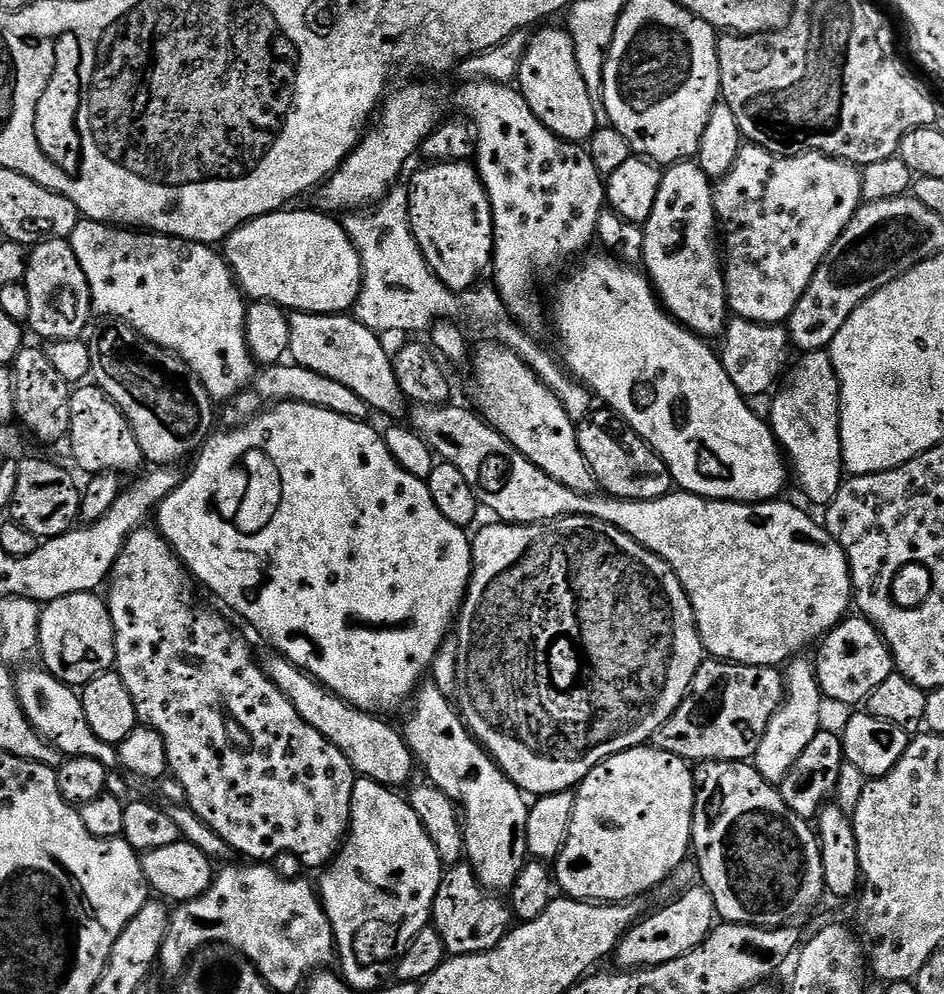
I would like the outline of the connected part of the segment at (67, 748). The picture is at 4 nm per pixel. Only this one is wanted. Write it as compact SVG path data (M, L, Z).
M26 666L23 668L26 669L21 673L18 672L14 678L16 682L16 696L19 698L19 704L22 706L27 720L31 722L35 731L39 732L53 747L59 749L61 755L65 757L94 758L95 761L102 762L109 770L117 769L120 762L119 749L115 745L102 742L94 734L94 730L91 729L90 724L86 722L84 701L81 695L71 685L66 685L55 676L50 675L47 669L38 666Z

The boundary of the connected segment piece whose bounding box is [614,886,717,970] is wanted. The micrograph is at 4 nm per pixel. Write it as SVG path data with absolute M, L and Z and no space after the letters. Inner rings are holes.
M693 886L667 902L669 904L658 909L653 916L645 915L633 924L620 939L620 943L614 949L617 969L653 968L666 962L674 962L674 958L682 958L682 954L692 952L708 937L717 915L714 898L703 886Z

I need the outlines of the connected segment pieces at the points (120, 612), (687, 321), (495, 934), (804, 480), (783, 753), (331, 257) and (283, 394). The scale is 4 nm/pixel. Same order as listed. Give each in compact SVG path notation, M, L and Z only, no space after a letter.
M143 526L128 536L122 554L112 567L110 583L106 588L106 603L108 613L112 619L112 625L116 631L116 663L114 670L126 682L126 690L130 690L130 698L134 698L134 710L136 719L141 725L158 730L162 734L162 742L166 742L166 754L168 755L168 772L171 779L177 780L184 791L184 798L189 808L218 834L232 848L233 853L242 855L252 862L270 862L278 854L289 852L298 854L298 858L304 863L305 869L320 870L335 857L342 847L342 841L348 835L348 826L352 823L352 795L358 779L358 773L350 766L346 754L329 744L310 722L306 722L294 710L290 698L278 690L275 682L269 678L267 672L258 663L252 653L250 645L244 641L240 632L235 632L228 625L224 616L219 616L212 608L203 608L196 604L196 596L192 593L193 577L190 575L183 562L167 540L160 535L155 527Z
M680 161L667 167L662 184L658 190L658 202L654 202L654 210L650 218L642 225L644 230L643 271L649 280L665 312L684 325L689 332L701 338L719 337L723 333L729 319L728 291L724 285L724 269L722 252L718 247L718 221L714 210L714 191L712 182L699 164L695 161Z
M461 862L451 865L441 875L438 894L434 894L430 924L442 938L449 957L469 956L489 952L502 943L513 927L514 917L511 908L499 895L481 886L472 865Z
M827 351L801 355L773 395L772 432L785 452L799 488L818 508L828 507L844 481L840 438L840 380Z
M796 658L787 665L783 673L784 678L784 701L780 709L770 718L770 726L766 726L766 734L762 734L762 742L758 746L754 757L754 763L762 778L770 783L779 785L790 774L790 766L798 762L802 750L814 738L814 734L822 731L820 724L820 711L826 705L825 697L820 691L820 683L816 677L816 665L811 659L800 660Z
M281 210L279 212L271 212L265 216L259 216L257 220L249 220L248 223L241 226L238 230L231 232L227 240L223 241L222 255L232 269L235 281L242 289L243 295L252 300L268 300L271 304L276 304L279 308L291 310L292 312L313 312L314 314L322 314L323 316L335 316L355 309L356 299L360 293L360 288L364 285L364 279L362 278L360 255L355 246L353 246L352 239L346 234L343 223L335 215L323 210L315 210L316 212L292 211Z
M281 362L261 367L255 373L251 385L225 403L228 404L224 408L224 420L228 423L225 425L236 426L241 422L247 422L252 417L260 415L265 406L275 406L281 402L318 406L330 410L334 414L342 414L351 420L367 421L370 416L368 404L362 402L362 398L358 398L358 394L354 394L354 390L342 386L342 382L334 382L334 378L314 374L314 370L306 370L291 362Z

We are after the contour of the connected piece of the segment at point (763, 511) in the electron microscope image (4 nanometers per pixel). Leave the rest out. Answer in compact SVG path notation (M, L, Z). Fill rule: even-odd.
M456 402L447 406L416 406L411 409L410 424L443 463L462 470L466 482L476 492L477 501L483 507L485 504L497 521L545 524L562 516L589 516L622 530L655 556L661 556L676 571L686 590L696 615L700 641L709 657L728 660L731 664L775 668L791 661L799 653L796 651L811 640L819 641L849 615L854 593L846 554L823 523L819 519L811 520L802 509L783 504L780 498L758 504L736 504L733 500L708 500L683 490L673 490L657 500L619 500L607 494L575 492L529 462L498 429L489 426L479 411L469 408L459 408Z

